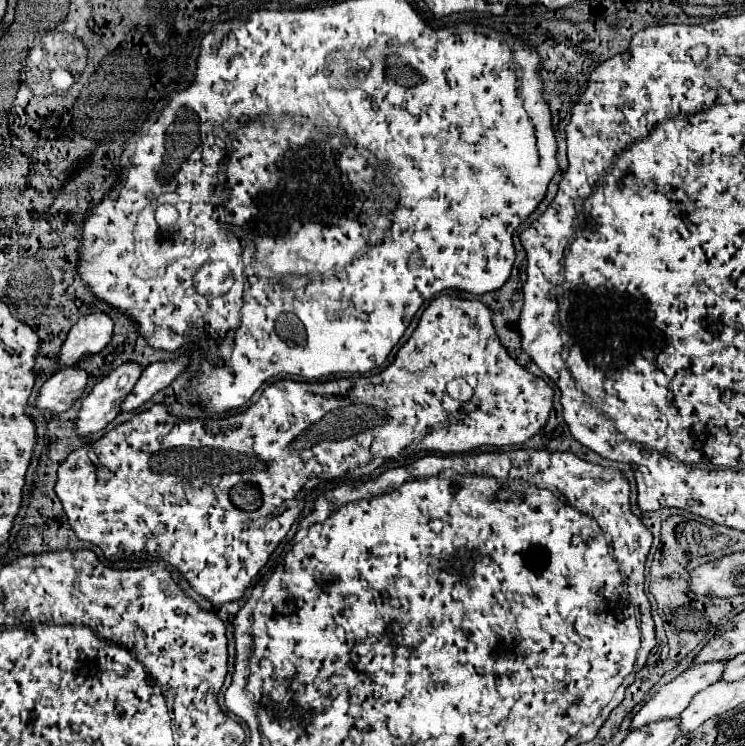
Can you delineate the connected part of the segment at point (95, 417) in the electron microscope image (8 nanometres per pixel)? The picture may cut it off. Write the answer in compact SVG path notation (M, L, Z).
M125 363L93 387L93 391L83 399L83 405L75 417L77 437L93 435L105 429L107 423L117 417L127 391L131 391L141 371L143 369L137 363Z

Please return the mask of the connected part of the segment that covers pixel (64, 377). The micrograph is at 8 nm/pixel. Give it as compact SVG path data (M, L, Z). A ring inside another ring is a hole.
M79 367L59 369L51 375L39 391L35 407L43 413L59 415L67 411L83 393L87 383L87 373Z

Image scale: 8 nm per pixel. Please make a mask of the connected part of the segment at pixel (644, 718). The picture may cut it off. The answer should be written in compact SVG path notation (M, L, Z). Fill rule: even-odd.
M707 661L707 663L695 663L691 669L683 671L677 679L663 685L633 717L631 729L643 727L647 723L667 719L667 717L679 717L683 709L691 703L697 691L709 687L711 683L719 681L723 675L723 667L727 661Z

